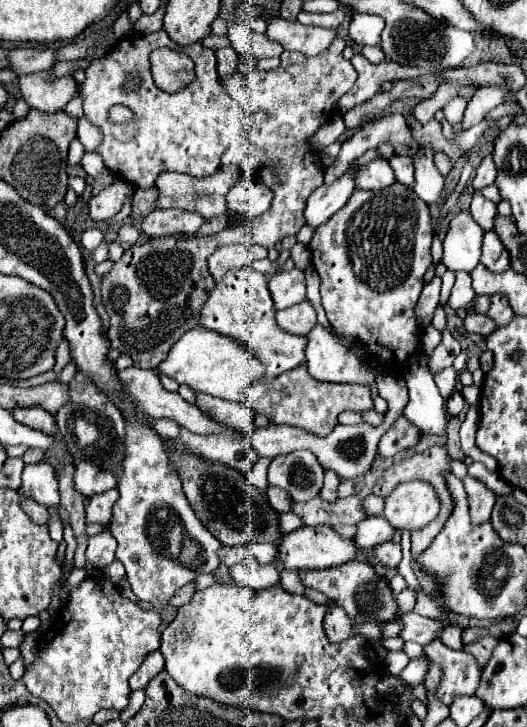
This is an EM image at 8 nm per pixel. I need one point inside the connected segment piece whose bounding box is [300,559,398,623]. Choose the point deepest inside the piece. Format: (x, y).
(356, 587)

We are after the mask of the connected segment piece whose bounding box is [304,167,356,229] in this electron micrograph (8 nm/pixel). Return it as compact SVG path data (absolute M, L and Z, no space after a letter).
M350 167L338 181L334 181L332 185L322 185L310 195L310 201L306 201L306 209L304 209L306 225L316 229L346 205L348 197L356 189L352 175L354 169L356 167Z

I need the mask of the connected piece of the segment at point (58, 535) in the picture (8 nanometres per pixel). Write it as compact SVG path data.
M48 509L48 511L50 511L50 525L48 525L50 535L52 535L54 541L62 543L62 523L58 519L58 511L56 509Z

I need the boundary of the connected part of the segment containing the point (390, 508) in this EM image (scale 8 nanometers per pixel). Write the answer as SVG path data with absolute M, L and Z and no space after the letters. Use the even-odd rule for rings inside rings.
M424 481L400 483L384 499L384 517L396 531L414 531L428 525L440 509L434 489Z

